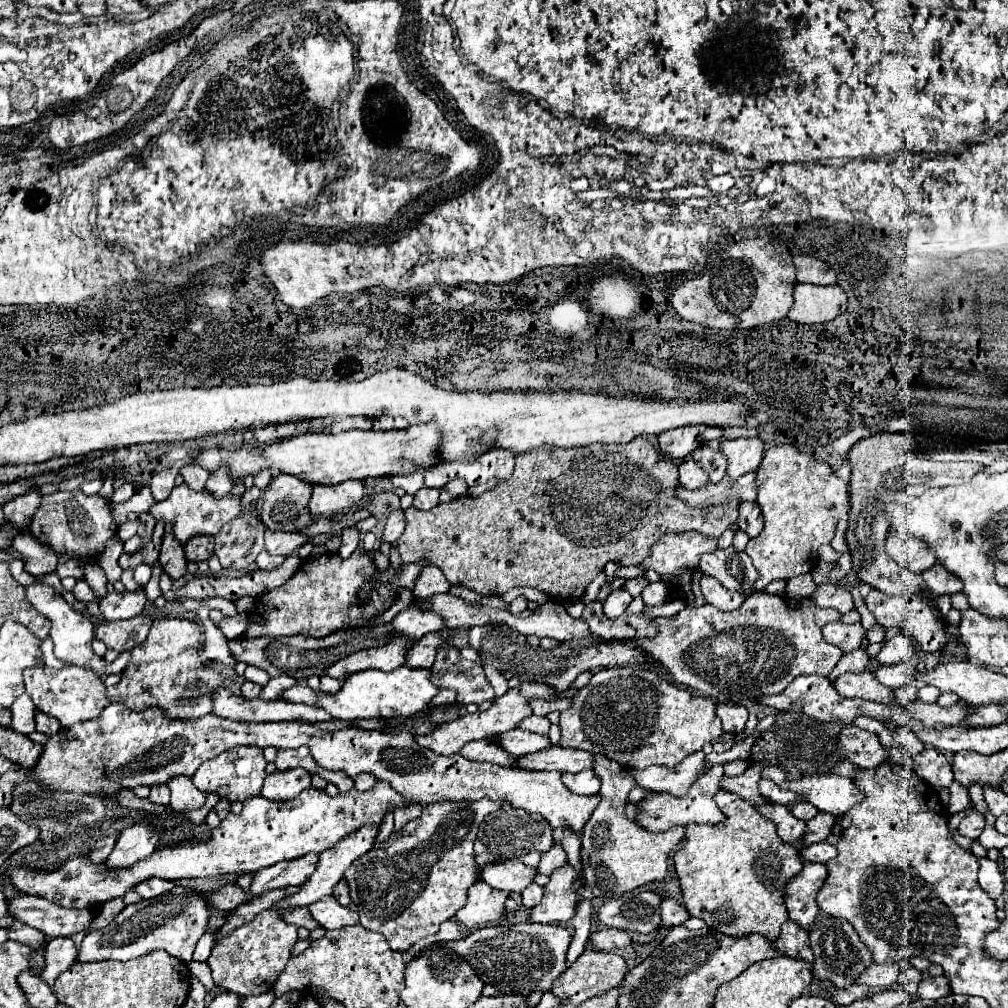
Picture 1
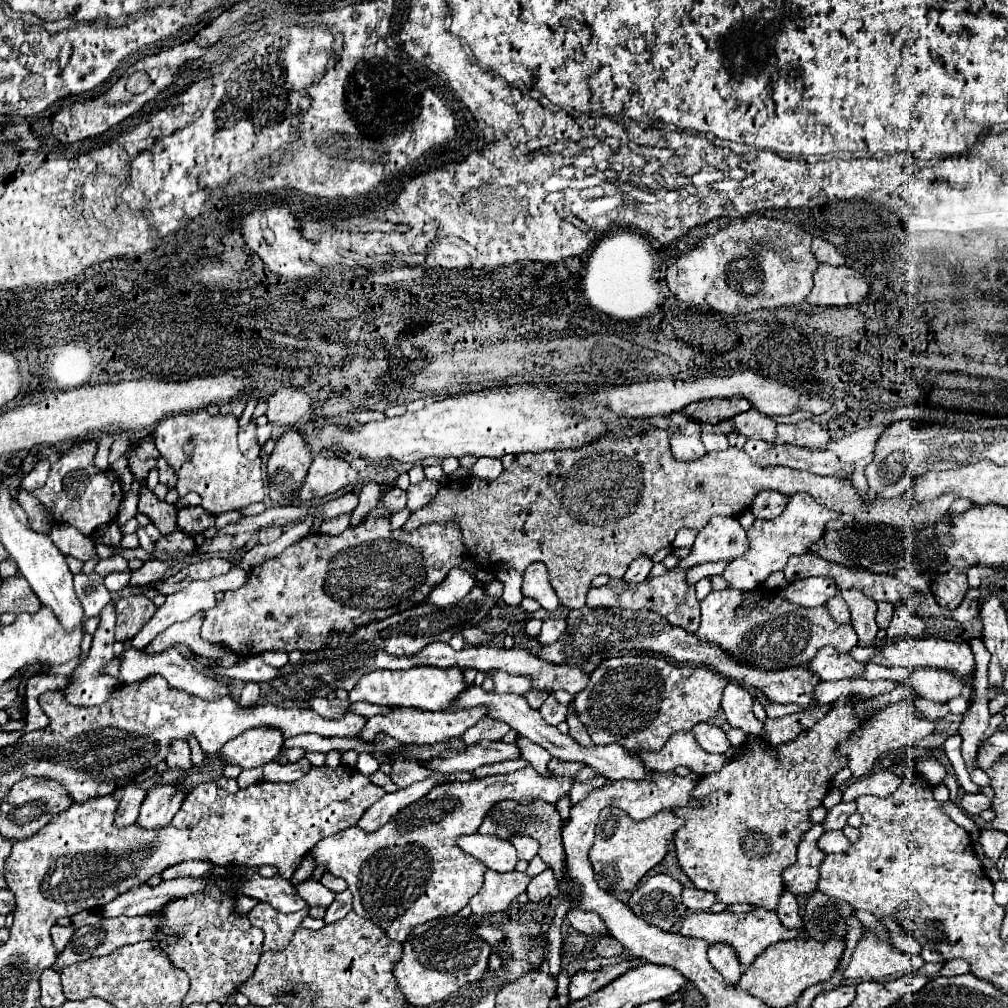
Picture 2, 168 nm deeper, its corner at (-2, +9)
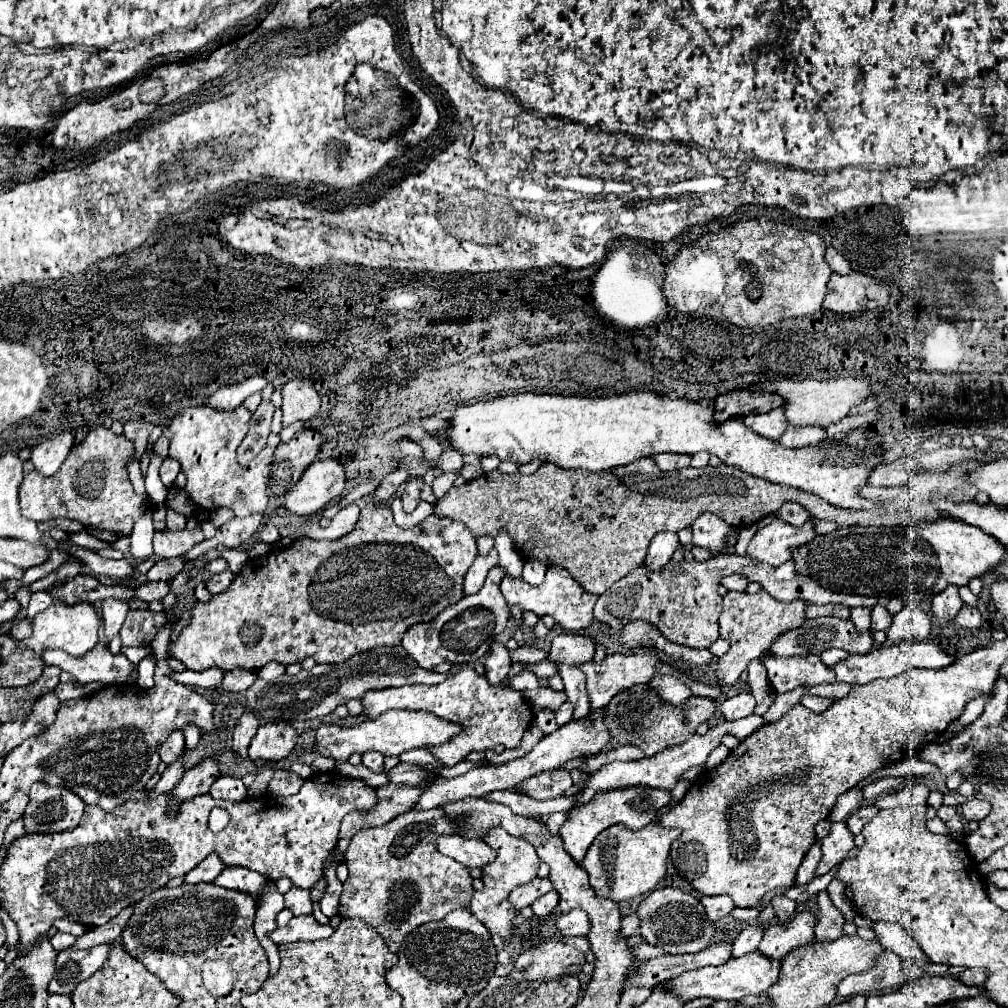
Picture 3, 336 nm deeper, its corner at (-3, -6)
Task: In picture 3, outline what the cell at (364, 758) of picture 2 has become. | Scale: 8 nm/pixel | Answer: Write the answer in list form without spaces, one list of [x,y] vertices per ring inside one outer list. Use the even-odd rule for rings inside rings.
[[[365,752],[363,754],[363,766],[367,766],[371,772],[383,772],[383,756],[379,752]]]

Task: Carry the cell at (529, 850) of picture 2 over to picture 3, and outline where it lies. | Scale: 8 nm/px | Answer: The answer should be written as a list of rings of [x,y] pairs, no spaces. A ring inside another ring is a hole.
[[[493,828],[489,832],[489,836],[483,838],[491,848],[497,850],[497,860],[489,866],[483,868],[483,882],[485,882],[485,888],[483,892],[477,892],[473,894],[473,900],[471,900],[471,912],[477,916],[477,920],[489,930],[489,932],[495,932],[499,936],[509,936],[511,934],[511,920],[515,918],[515,910],[513,906],[507,902],[507,896],[513,888],[521,886],[521,884],[527,884],[531,882],[535,876],[537,876],[537,870],[539,870],[539,864],[541,860],[537,858],[535,854],[535,848],[525,840],[525,838],[519,838],[519,836],[511,836],[507,834],[503,828]]]

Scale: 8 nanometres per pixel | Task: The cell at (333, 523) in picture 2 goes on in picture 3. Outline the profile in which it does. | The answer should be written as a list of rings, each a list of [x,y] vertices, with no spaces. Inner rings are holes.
[[[351,504],[351,506],[343,508],[341,512],[337,512],[337,516],[331,520],[331,524],[327,528],[321,528],[319,524],[311,524],[311,526],[303,526],[295,534],[305,534],[315,540],[337,540],[337,538],[349,534],[355,528],[357,520],[359,520],[359,506]]]

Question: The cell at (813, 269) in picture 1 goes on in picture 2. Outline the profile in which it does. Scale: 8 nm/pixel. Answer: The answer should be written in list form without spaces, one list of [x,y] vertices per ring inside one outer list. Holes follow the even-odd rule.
[[[820,237],[814,239],[814,245],[812,245],[812,251],[816,253],[816,259],[820,263],[828,263],[828,265],[844,265],[844,257],[836,251],[836,247]]]

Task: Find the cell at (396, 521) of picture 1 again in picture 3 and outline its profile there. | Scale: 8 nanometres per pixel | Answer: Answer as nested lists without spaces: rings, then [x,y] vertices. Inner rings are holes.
[[[445,472],[445,474],[437,476],[435,482],[431,484],[431,488],[433,488],[433,496],[435,496],[437,500],[443,498],[443,496],[447,494],[447,490],[453,486],[453,480],[455,480],[455,478],[457,478],[455,472]]]

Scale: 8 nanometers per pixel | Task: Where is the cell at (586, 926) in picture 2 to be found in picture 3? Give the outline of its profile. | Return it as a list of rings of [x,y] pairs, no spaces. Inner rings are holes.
[[[571,910],[569,914],[559,914],[555,926],[563,936],[589,936],[589,918],[583,910]]]

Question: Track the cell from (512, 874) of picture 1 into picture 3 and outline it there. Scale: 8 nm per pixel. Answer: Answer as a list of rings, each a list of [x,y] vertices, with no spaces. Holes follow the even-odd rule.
[[[453,834],[453,836],[439,836],[437,838],[437,850],[467,868],[483,868],[485,864],[491,864],[495,860],[497,852],[491,850],[483,840],[469,840],[465,836]]]

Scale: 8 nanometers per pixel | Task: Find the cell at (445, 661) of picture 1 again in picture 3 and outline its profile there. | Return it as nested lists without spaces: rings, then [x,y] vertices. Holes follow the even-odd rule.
[[[537,688],[537,690],[525,690],[525,692],[521,692],[521,696],[527,700],[527,702],[531,702],[531,706],[533,708],[549,708],[549,710],[557,710],[565,700],[567,700],[567,696],[565,696],[565,692],[555,692],[555,690],[551,690],[551,688]]]

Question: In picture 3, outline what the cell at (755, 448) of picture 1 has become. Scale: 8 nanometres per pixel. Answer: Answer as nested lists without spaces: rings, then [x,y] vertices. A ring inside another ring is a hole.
[[[775,408],[767,414],[755,414],[755,416],[745,416],[743,424],[747,428],[753,428],[759,436],[765,436],[767,440],[779,440],[779,436],[785,432],[787,422],[781,412],[781,408]]]

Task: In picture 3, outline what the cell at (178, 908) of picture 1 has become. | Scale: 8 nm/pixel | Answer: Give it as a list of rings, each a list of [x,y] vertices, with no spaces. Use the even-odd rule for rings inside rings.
[[[99,944],[97,948],[85,950],[65,950],[57,956],[55,978],[49,982],[51,994],[71,994],[73,988],[93,976],[101,964],[109,958],[111,944]]]

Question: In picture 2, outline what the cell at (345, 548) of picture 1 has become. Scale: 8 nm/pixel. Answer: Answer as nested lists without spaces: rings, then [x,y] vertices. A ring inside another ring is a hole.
[[[374,481],[366,483],[366,485],[362,487],[360,495],[358,495],[358,497],[360,497],[360,501],[358,501],[358,507],[356,507],[356,509],[354,509],[354,513],[352,513],[350,525],[358,525],[364,517],[368,517],[368,513],[378,505],[380,495],[382,495],[382,485],[374,483]]]

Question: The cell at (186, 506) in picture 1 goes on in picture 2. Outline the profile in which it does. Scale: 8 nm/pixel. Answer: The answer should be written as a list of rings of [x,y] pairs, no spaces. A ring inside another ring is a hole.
[[[206,409],[194,413],[178,413],[160,421],[154,429],[154,439],[158,431],[156,447],[162,457],[170,461],[176,469],[178,483],[176,489],[180,495],[190,491],[200,493],[202,507],[212,513],[228,513],[234,509],[242,509],[250,503],[258,503],[264,499],[264,481],[262,481],[262,461],[260,457],[250,461],[246,459],[236,443],[238,433],[238,417],[232,413],[228,415],[208,415]],[[192,441],[194,449],[190,455],[184,455],[184,445]]]

